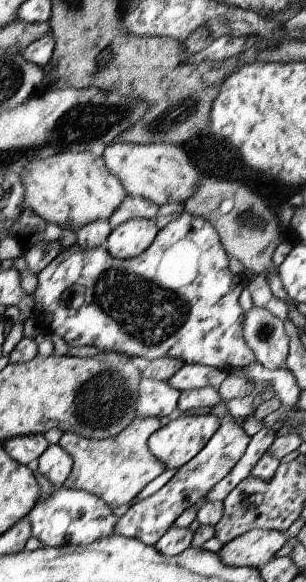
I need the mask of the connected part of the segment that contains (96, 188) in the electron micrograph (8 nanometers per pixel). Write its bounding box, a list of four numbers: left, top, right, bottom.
[21,151,127,230]

